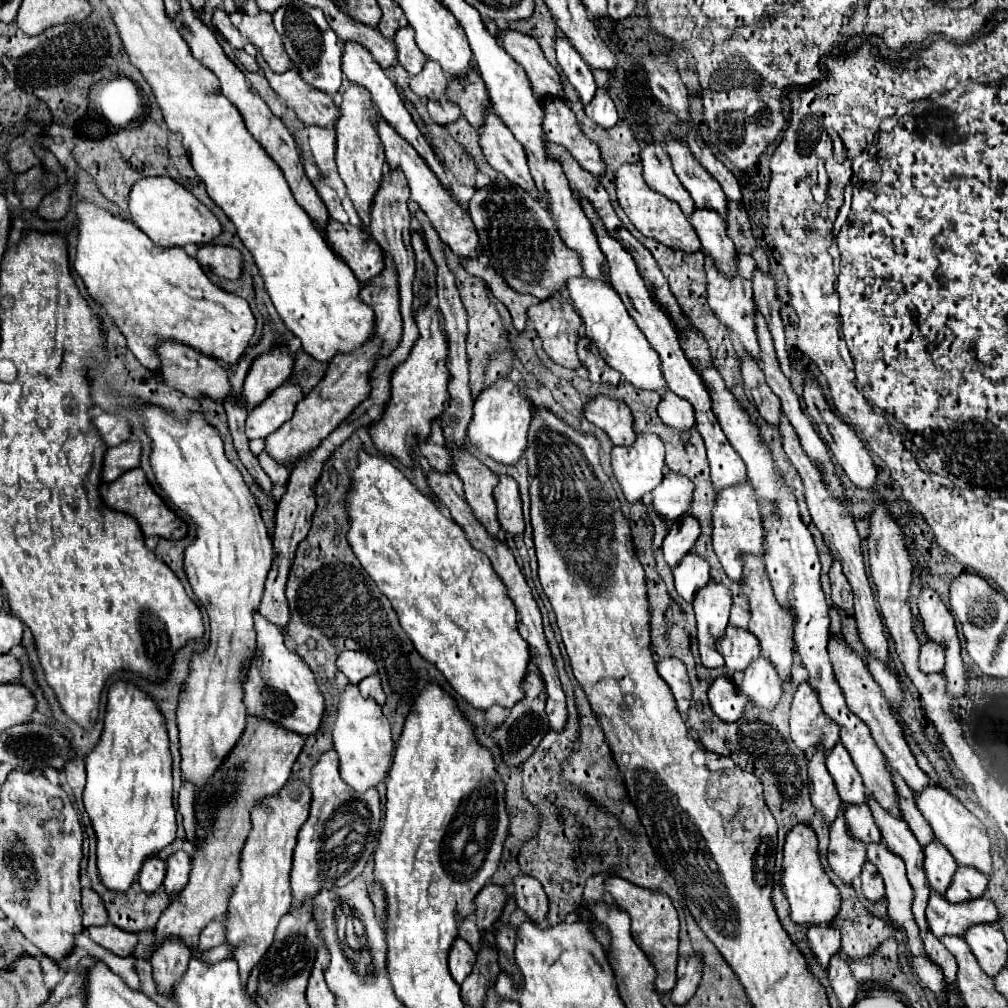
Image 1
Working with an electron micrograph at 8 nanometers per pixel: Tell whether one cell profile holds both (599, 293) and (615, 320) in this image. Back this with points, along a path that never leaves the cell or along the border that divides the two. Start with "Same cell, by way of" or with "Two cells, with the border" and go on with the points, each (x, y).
Same cell, by way of (603, 307)

